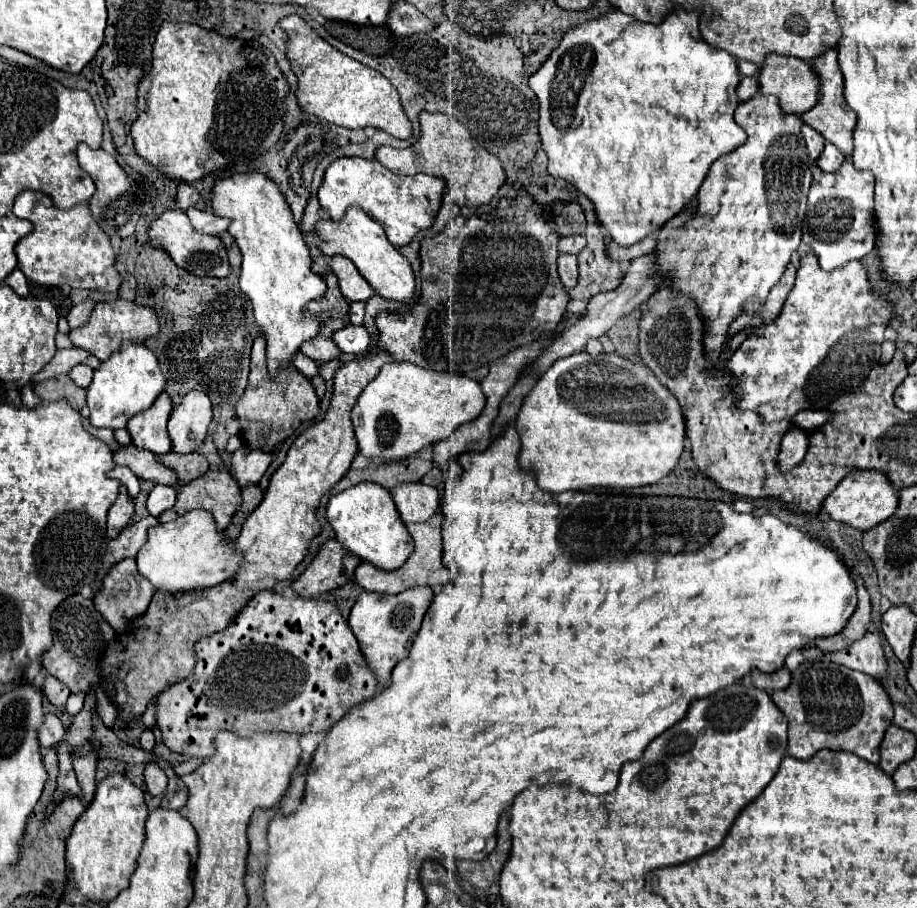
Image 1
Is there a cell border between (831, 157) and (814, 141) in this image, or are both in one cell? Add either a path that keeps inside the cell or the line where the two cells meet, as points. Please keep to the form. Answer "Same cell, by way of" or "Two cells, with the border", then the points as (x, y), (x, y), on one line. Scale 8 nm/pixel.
Two cells, with the border (814, 164), (815, 161), (819, 159), (820, 154), (824, 151), (827, 142)

